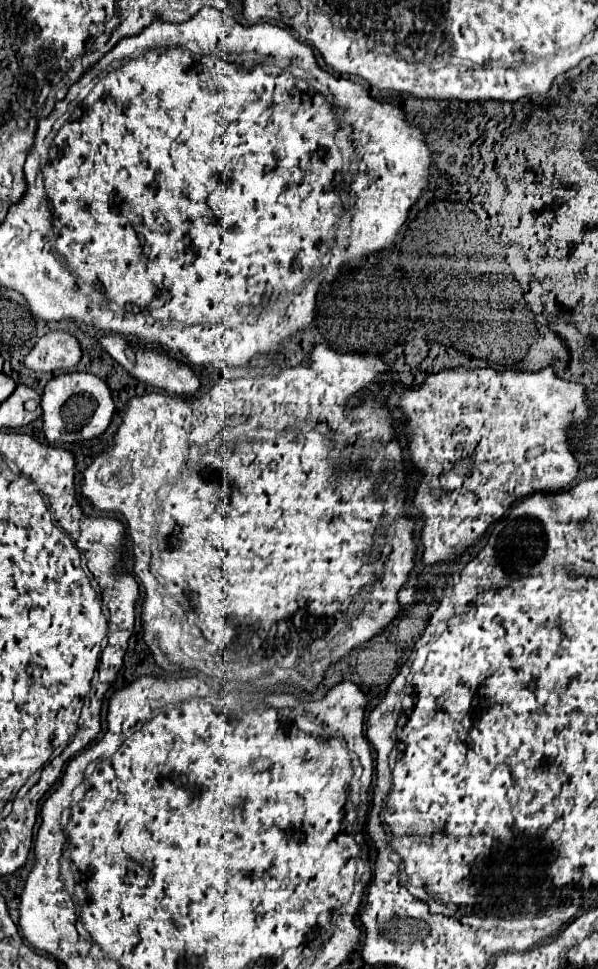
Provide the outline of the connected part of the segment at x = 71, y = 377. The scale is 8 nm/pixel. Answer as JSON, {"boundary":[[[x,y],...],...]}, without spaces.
{"boundary":[[[62,373],[48,381],[42,393],[42,433],[48,443],[80,443],[106,431],[114,415],[108,385],[92,373]]]}

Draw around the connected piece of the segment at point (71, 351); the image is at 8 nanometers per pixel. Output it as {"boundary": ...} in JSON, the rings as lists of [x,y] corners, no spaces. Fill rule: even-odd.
{"boundary":[[[52,331],[38,339],[26,355],[24,365],[32,371],[70,371],[82,357],[76,337],[64,331]]]}

